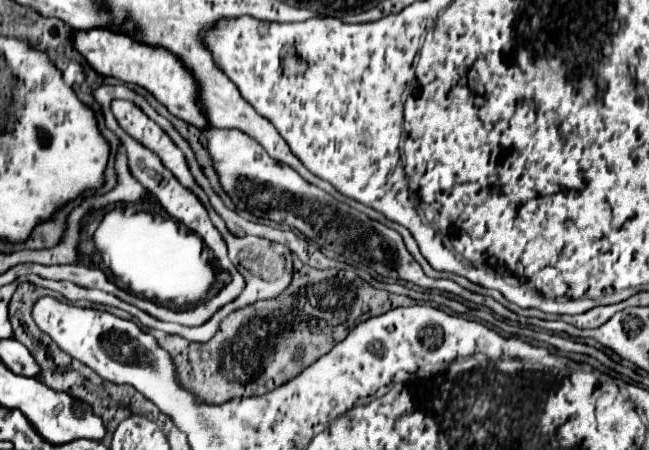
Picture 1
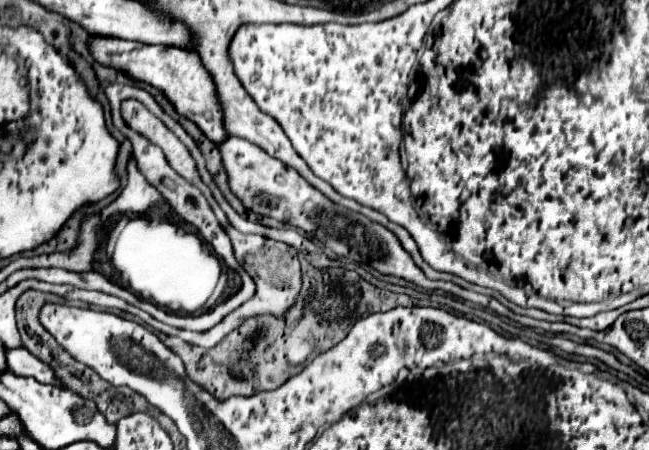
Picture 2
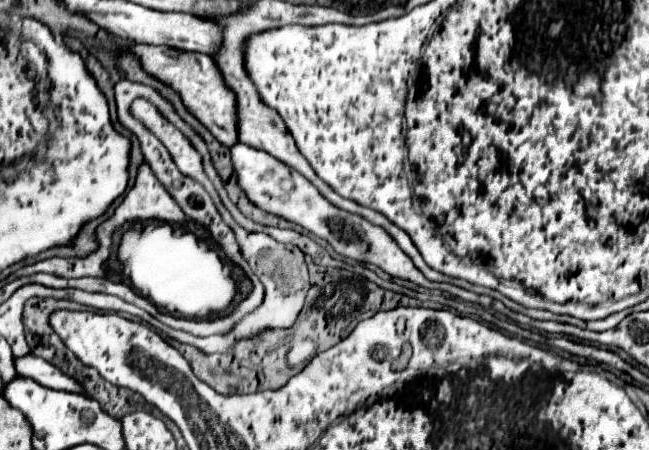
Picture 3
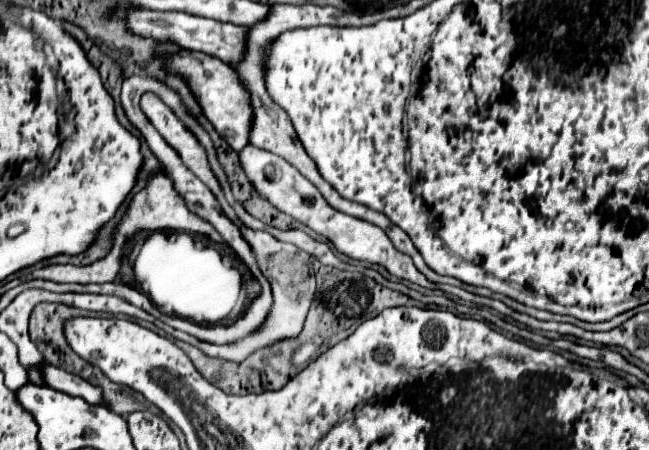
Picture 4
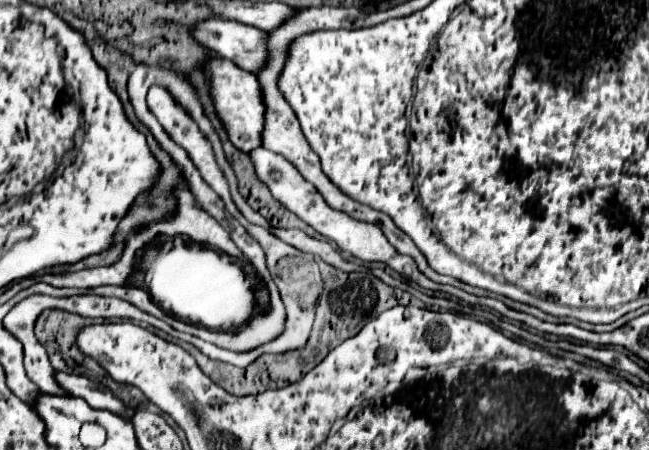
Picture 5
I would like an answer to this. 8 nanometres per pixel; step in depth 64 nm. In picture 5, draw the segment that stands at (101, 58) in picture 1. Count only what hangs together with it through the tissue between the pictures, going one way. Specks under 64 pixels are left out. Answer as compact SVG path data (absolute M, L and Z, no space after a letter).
M222 58L210 60L206 64L206 70L212 78L212 96L214 96L218 116L222 118L232 144L236 148L240 148L242 152L252 152L252 148L260 148L266 108L264 108L264 98L260 98L258 76L252 72L246 72L246 70L238 68L236 64L222 60Z

